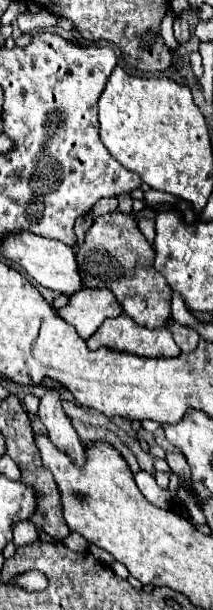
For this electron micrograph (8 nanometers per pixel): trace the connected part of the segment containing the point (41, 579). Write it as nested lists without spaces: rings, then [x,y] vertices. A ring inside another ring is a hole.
[[[32,570],[30,574],[22,574],[22,578],[18,578],[18,582],[22,582],[22,586],[26,586],[26,590],[44,590],[46,588],[46,576],[36,570]]]

